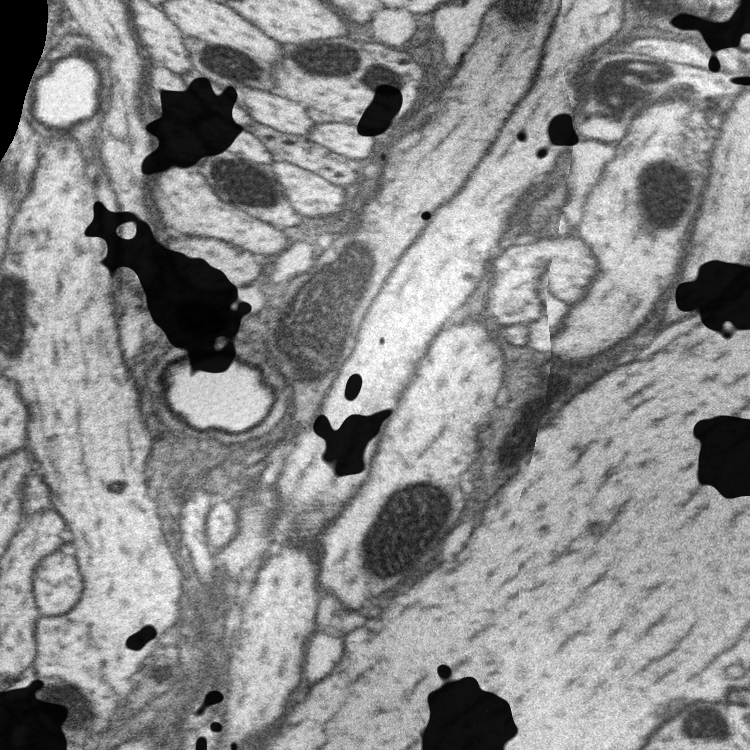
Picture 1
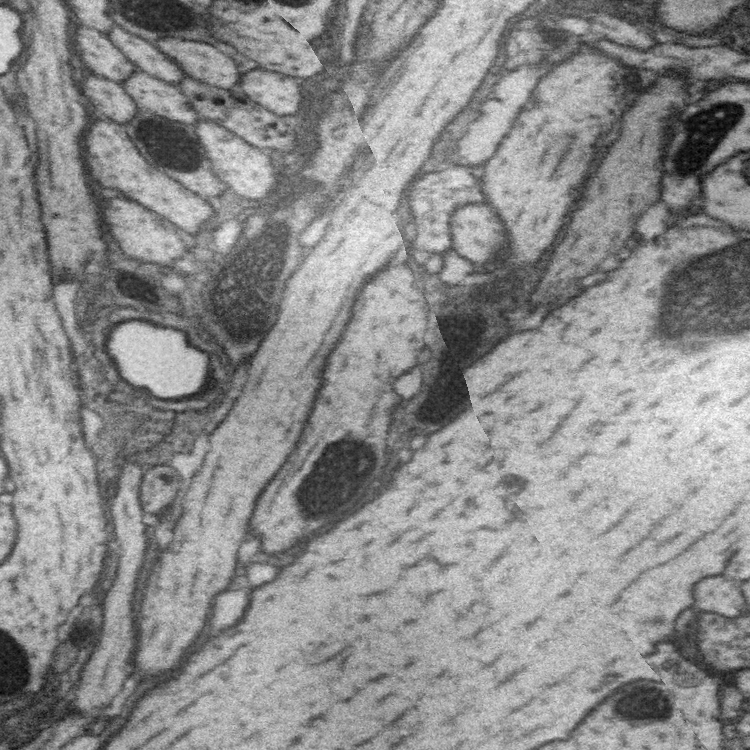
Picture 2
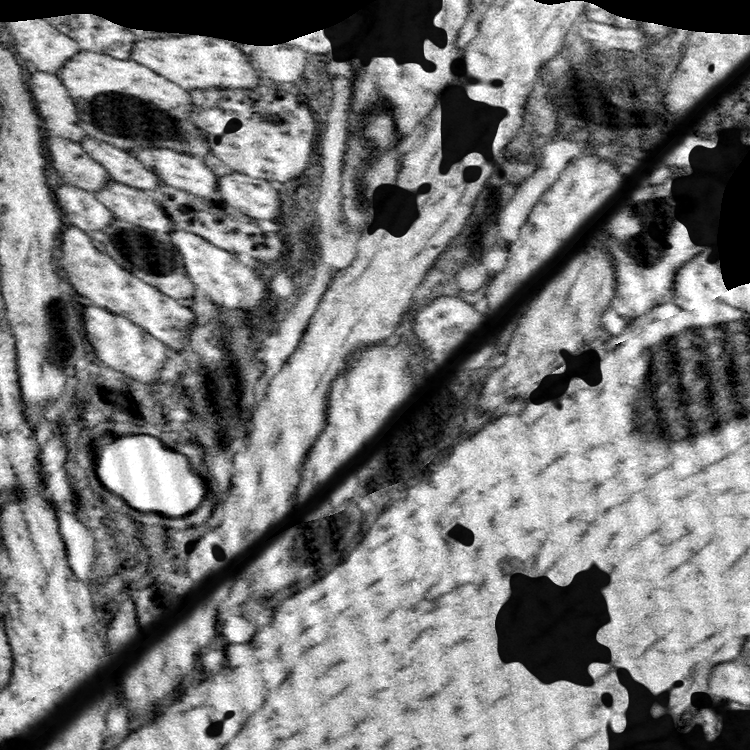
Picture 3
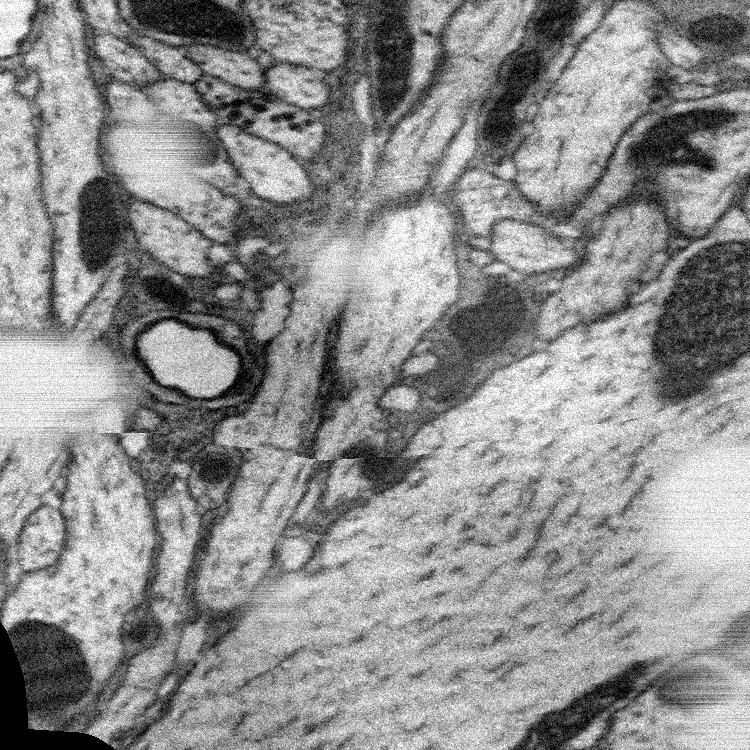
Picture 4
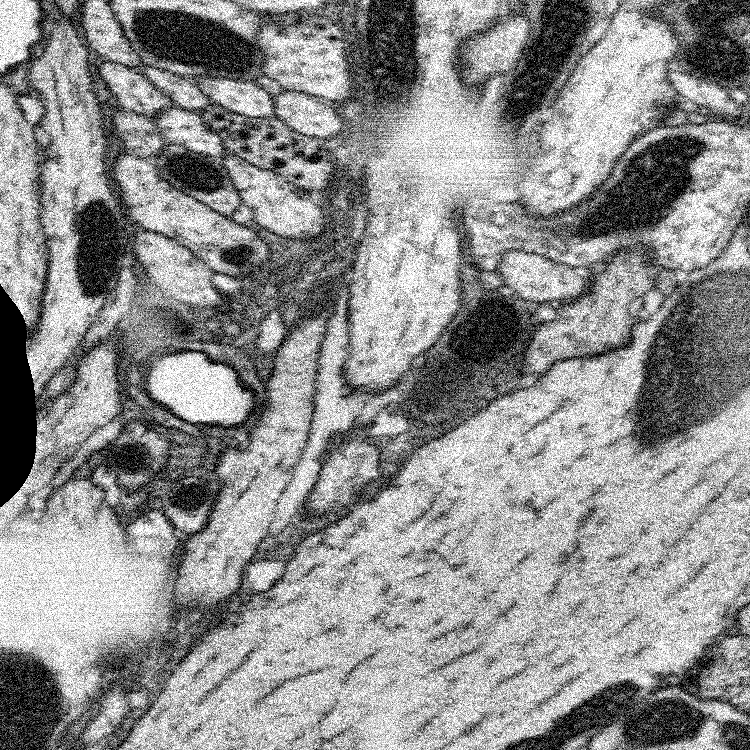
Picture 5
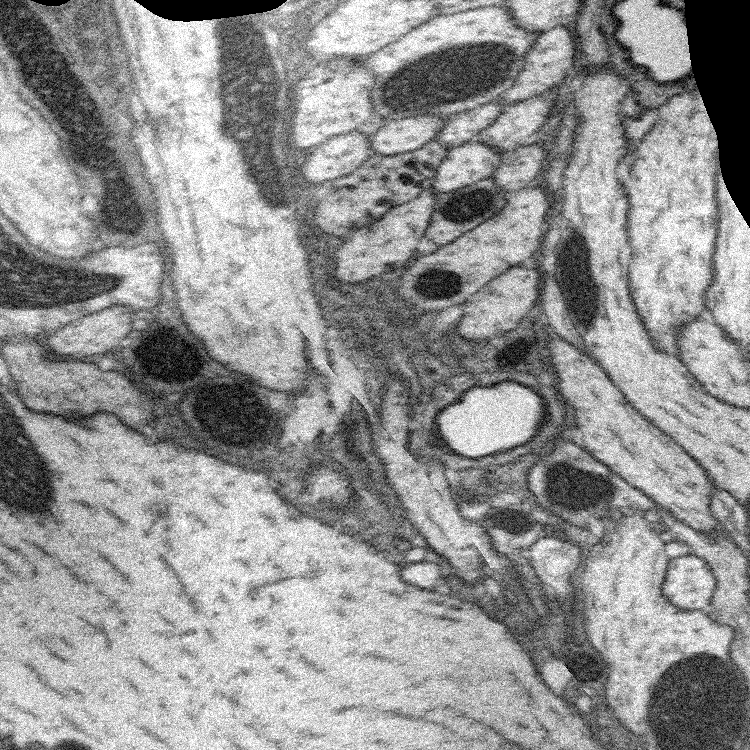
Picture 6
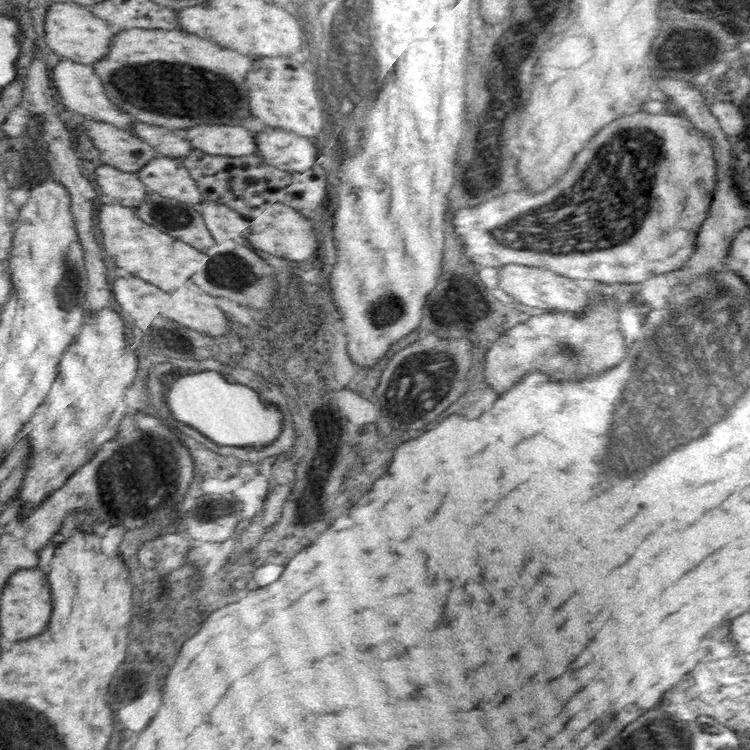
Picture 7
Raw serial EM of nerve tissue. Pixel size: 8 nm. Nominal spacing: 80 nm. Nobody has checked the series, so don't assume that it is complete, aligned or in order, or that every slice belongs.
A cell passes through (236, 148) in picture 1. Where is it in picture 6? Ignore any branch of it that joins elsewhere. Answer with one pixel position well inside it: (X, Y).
(471, 162)

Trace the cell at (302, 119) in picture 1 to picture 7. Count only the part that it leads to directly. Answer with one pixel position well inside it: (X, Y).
(233, 141)

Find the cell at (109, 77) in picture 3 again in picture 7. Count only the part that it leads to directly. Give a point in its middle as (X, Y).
(168, 79)

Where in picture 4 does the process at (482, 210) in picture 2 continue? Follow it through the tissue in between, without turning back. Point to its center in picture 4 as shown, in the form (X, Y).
(533, 251)

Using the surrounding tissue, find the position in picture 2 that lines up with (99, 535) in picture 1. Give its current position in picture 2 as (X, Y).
(34, 481)

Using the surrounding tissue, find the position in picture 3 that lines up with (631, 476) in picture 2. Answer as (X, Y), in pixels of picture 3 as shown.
(635, 557)

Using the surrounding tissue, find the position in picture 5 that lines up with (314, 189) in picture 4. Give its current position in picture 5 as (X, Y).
(312, 213)

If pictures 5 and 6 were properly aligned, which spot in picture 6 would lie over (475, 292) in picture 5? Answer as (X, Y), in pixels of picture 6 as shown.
(172, 330)

